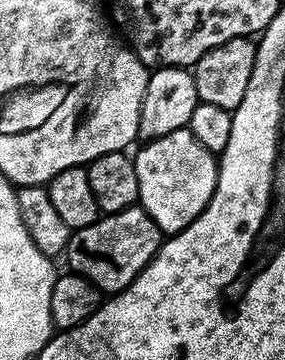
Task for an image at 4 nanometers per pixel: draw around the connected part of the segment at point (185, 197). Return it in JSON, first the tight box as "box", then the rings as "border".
{"box":[134,127,219,236],"border":[[[188,127],[166,133],[163,137],[150,139],[138,153],[134,153],[134,168],[137,170],[138,203],[146,214],[153,219],[164,235],[170,236],[183,231],[201,214],[209,204],[215,191],[219,164],[216,155],[209,153],[200,141],[193,136]]]}

